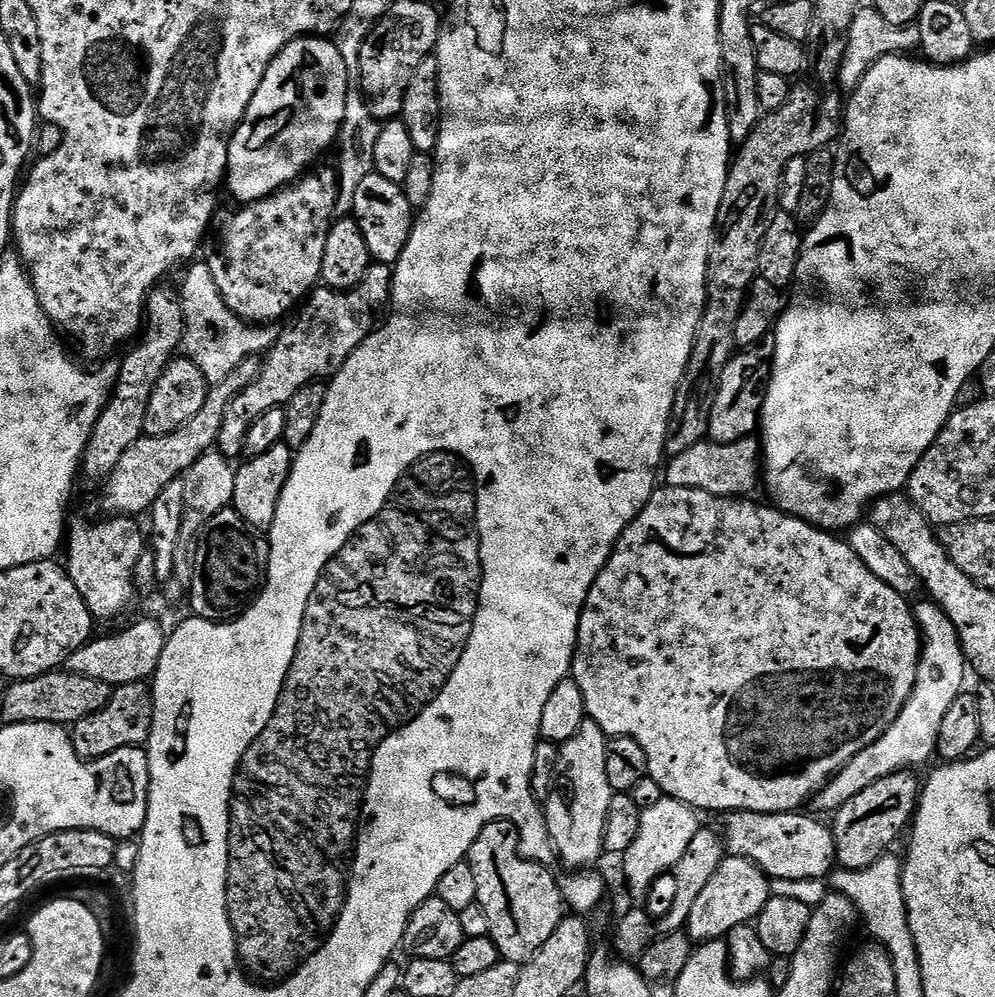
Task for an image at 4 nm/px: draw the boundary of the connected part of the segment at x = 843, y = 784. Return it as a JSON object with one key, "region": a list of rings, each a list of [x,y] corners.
{"region":[[[935,602],[915,605],[914,615],[916,626],[920,629],[922,637],[922,651],[920,654],[920,665],[916,675],[916,685],[906,702],[906,706],[894,718],[890,730],[882,734],[866,750],[862,750],[851,762],[840,772],[829,780],[825,788],[820,789],[814,797],[814,804],[817,804],[822,811],[828,814],[835,813],[854,794],[862,794],[866,786],[878,782],[886,775],[884,764],[888,766],[916,766],[920,756],[937,755],[936,742],[942,726],[942,718],[946,718],[946,710],[950,710],[954,698],[965,691],[964,668],[966,672],[966,657],[964,649],[960,646],[960,635],[950,622],[950,618],[941,610],[940,605]]]}

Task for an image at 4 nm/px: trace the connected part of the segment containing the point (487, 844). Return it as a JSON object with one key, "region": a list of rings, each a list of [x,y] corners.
{"region":[[[511,820],[490,822],[478,834],[466,862],[474,870],[474,883],[478,886],[476,904],[484,911],[487,935],[492,937],[503,959],[523,965],[554,934],[566,915],[566,905],[561,885],[548,873],[549,869],[535,859],[520,857],[520,840],[521,829]]]}

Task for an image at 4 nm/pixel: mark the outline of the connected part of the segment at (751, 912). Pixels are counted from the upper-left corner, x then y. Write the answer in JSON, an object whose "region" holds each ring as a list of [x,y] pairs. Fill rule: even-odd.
{"region":[[[729,855],[718,866],[714,878],[710,878],[706,890],[702,890],[702,894],[698,894],[694,901],[686,925],[687,935],[696,942],[724,940],[735,927],[751,925],[773,895],[771,886],[769,877],[754,861],[745,855]]]}

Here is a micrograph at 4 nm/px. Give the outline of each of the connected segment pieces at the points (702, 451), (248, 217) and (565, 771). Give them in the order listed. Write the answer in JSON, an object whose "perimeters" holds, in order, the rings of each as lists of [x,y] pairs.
{"perimeters":[[[[749,438],[747,440],[739,440],[738,442],[730,442],[729,444],[713,444],[711,442],[701,442],[695,444],[694,446],[690,446],[690,450],[682,450],[682,454],[678,454],[677,456],[671,457],[667,461],[666,464],[666,472],[668,468],[668,480],[666,480],[667,487],[670,488],[689,488],[690,490],[706,490],[710,494],[714,494],[715,496],[726,496],[729,498],[744,498],[749,494],[748,492],[752,492],[756,488],[756,483],[759,485],[762,480],[762,444],[759,439]]],[[[335,167],[319,168],[279,192],[273,192],[265,200],[253,200],[237,207],[240,209],[225,222],[220,232],[220,249],[207,257],[224,305],[253,326],[268,326],[273,323],[271,320],[282,319],[321,283],[322,254],[326,254],[326,238],[337,215],[336,200],[340,188]]],[[[588,722],[585,723],[580,735],[559,745],[558,752],[560,757],[556,760],[556,768],[554,767],[552,793],[542,804],[542,820],[558,860],[561,860],[568,870],[588,870],[595,865],[592,863],[599,858],[600,852],[605,851],[604,831],[610,814],[610,802],[614,795],[610,778],[606,778],[608,740],[602,735],[598,725]]]]}

